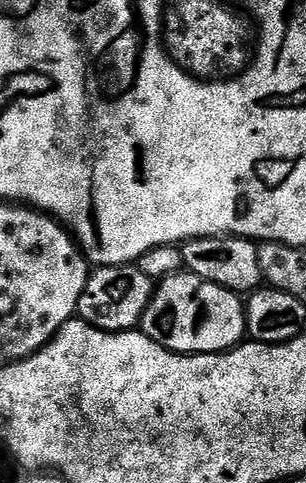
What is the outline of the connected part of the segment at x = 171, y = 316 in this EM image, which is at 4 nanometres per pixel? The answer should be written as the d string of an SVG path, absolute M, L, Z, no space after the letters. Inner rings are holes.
M184 270L158 281L155 295L143 315L141 331L153 338L155 344L165 346L171 352L225 352L244 343L247 309L236 293L209 284Z

